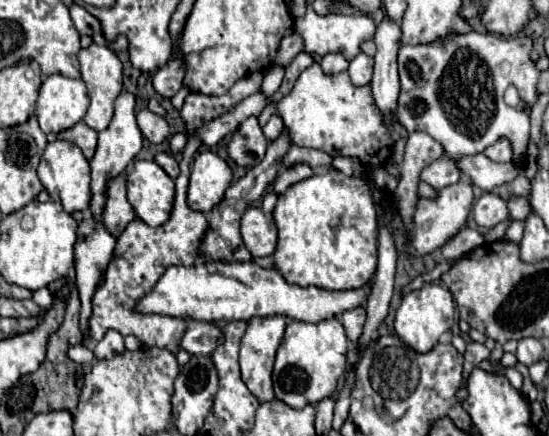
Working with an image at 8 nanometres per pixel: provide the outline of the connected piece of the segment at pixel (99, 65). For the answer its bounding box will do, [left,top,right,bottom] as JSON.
[77,44,123,132]

